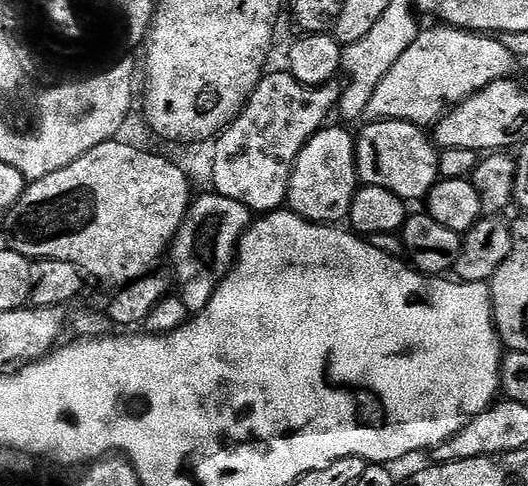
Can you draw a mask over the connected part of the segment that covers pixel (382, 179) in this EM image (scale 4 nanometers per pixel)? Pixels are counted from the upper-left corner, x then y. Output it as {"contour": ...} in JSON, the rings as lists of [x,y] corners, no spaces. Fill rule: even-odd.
{"contour":[[[369,121],[365,129],[355,134],[356,142],[356,175],[360,185],[386,187],[386,191],[394,191],[405,203],[423,202],[430,190],[435,187],[440,177],[438,167],[438,149],[433,138],[428,137],[419,125],[411,125],[408,121]]]}

